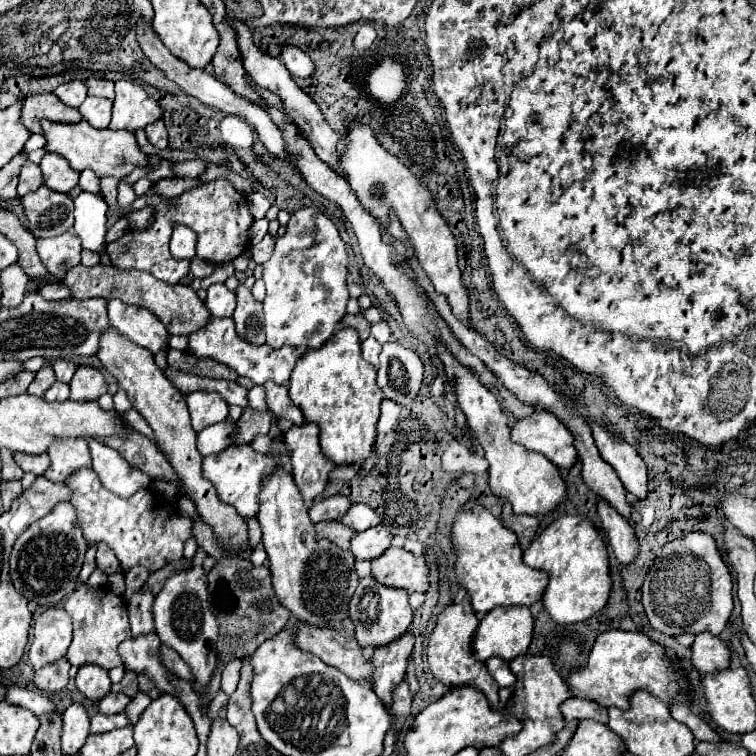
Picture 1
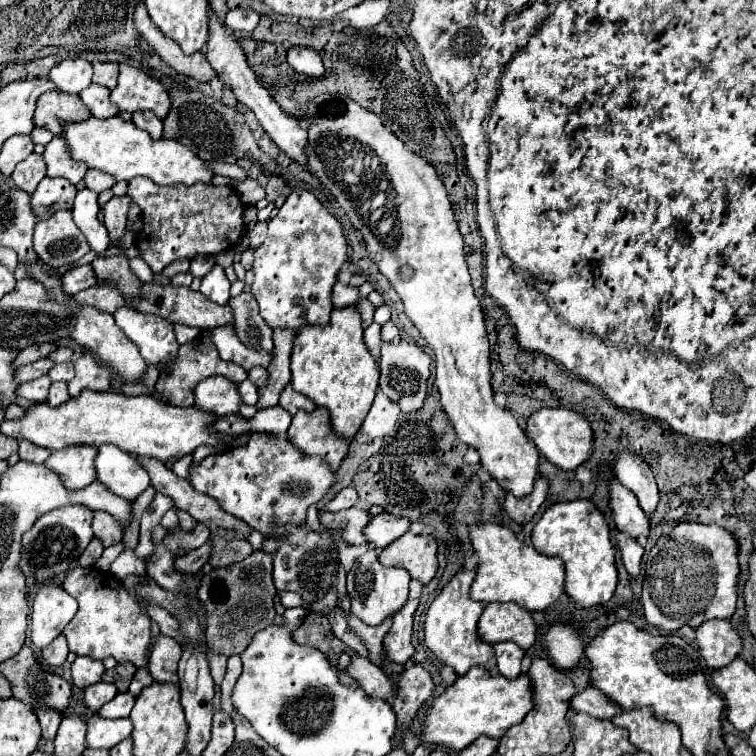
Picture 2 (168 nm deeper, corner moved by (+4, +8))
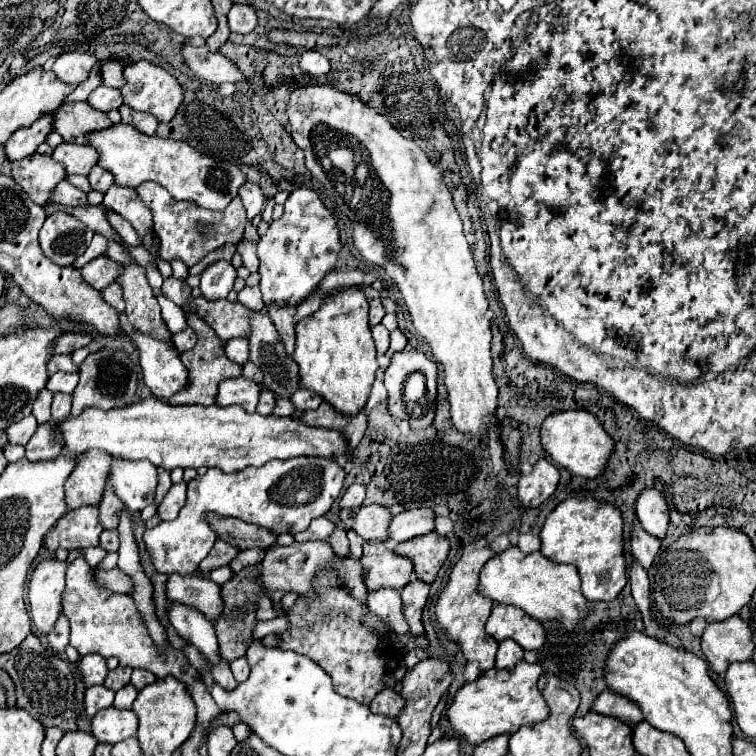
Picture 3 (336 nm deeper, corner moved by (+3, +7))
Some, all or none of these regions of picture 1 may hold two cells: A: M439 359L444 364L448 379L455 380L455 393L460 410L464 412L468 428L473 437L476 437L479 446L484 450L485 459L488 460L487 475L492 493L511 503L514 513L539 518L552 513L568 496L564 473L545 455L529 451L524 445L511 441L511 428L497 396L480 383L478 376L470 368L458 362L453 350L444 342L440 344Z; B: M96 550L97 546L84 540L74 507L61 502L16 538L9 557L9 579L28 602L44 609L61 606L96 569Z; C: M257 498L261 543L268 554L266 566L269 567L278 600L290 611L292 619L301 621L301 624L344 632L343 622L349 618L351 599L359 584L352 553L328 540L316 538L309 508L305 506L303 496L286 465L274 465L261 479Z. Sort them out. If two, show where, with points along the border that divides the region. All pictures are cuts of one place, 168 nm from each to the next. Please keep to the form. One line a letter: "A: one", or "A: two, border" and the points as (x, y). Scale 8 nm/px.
A: one
B: two, border (89, 545), (85, 551), (78, 574), (80, 582)
C: one

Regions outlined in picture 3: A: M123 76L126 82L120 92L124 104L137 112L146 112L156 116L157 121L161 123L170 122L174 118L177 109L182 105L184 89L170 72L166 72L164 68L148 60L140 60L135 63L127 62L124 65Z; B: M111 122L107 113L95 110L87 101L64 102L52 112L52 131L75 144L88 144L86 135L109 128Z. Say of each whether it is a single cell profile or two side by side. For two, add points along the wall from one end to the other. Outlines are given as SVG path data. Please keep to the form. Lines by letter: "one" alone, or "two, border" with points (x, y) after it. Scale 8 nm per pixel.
A: one
B: one

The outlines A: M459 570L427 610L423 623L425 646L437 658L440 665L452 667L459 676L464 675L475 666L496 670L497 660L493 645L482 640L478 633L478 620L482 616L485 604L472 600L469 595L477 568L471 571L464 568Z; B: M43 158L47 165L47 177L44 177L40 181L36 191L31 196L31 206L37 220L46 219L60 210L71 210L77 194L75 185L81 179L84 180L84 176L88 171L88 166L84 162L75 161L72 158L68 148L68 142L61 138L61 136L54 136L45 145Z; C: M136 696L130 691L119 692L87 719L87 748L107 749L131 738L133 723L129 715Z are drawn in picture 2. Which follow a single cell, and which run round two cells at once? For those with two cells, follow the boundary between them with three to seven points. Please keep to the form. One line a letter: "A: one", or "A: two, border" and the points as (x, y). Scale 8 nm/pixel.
A: one
B: two, border (47, 176), (62, 177), (74, 185)
C: two, border (96, 714), (107, 718), (128, 718)

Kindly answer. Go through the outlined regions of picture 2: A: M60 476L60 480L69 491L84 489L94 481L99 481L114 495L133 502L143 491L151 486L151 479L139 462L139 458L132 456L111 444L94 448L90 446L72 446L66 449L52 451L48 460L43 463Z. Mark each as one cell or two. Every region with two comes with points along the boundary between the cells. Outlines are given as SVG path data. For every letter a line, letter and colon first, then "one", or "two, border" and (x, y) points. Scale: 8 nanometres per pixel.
A: two, border (97, 448), (94, 460), (97, 479)

